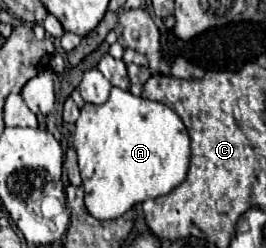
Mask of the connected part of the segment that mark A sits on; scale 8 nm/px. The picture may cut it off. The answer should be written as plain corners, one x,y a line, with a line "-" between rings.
119,87
111,89
111,95
103,105
85,103
85,107
81,109
81,117
75,123
73,145
79,157
79,169
85,189
85,207
95,219
103,221
117,219
133,205
143,203
149,197
165,195
171,189
175,189
187,177
191,157
187,129
173,109
157,101
135,97

